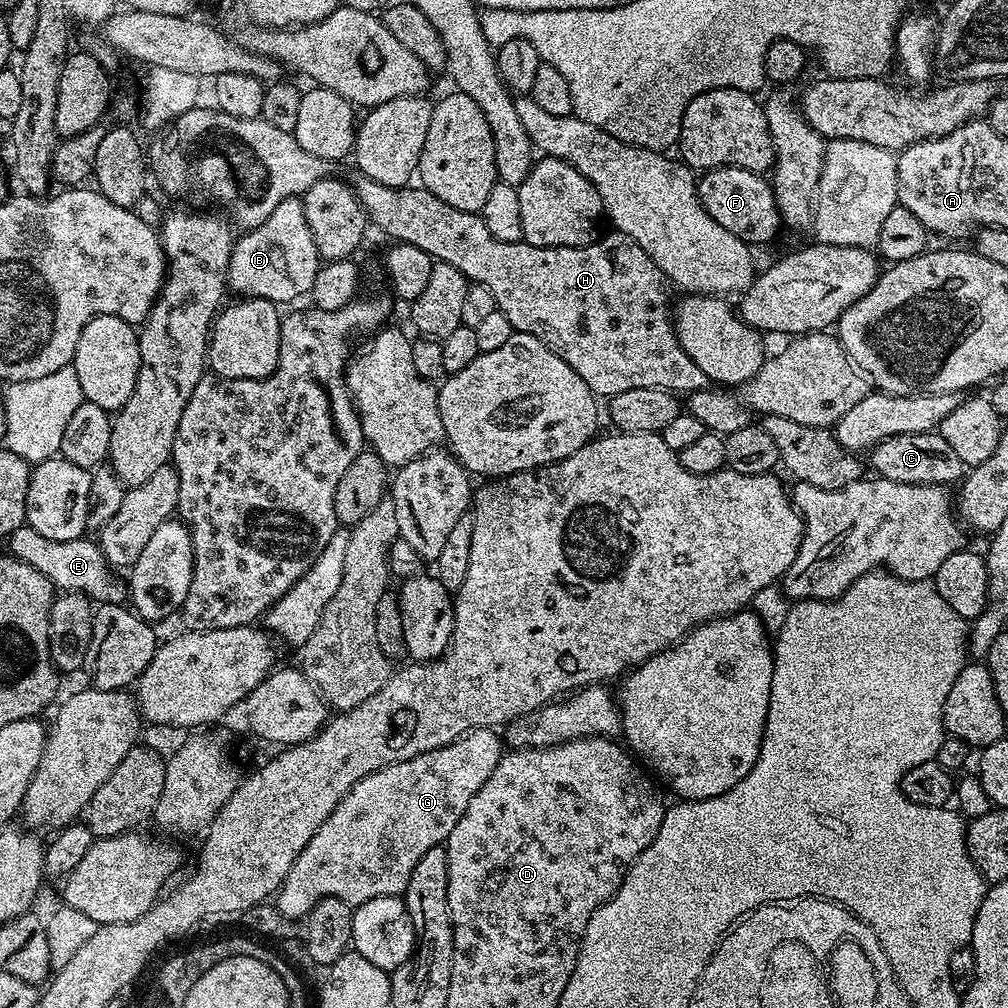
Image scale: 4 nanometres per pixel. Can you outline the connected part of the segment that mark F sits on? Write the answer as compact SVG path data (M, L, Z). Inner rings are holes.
M710 168L699 177L696 193L714 222L726 226L730 234L749 246L770 243L782 229L780 208L776 205L771 183L759 172L745 168Z

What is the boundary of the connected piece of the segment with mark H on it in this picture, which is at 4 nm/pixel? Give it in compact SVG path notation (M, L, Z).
M352 170L352 173L346 176L346 180L347 183L351 184L358 202L364 208L364 213L368 215L369 221L375 227L377 224L386 235L393 236L391 238L393 241L402 244L413 244L422 250L426 250L426 254L430 254L433 261L454 266L469 282L486 286L486 290L490 290L490 294L494 294L494 302L497 309L506 313L510 318L510 326L513 332L530 334L534 338L541 340L550 350L554 350L554 354L558 354L558 358L565 360L570 366L570 370L574 370L574 374L578 374L578 378L582 378L582 382L586 382L586 386L590 386L590 390L597 398L611 398L622 394L622 390L638 390L642 386L665 388L668 392L677 394L700 392L703 388L709 387L708 376L702 374L702 370L698 370L698 362L694 362L694 358L690 358L690 354L686 354L686 350L682 350L680 339L676 336L676 326L673 313L670 311L670 304L668 308L669 285L666 283L664 273L652 261L650 254L646 254L646 250L642 250L642 246L638 246L638 242L634 242L634 238L612 230L609 231L609 236L601 235L593 240L592 243L583 244L577 248L539 248L523 242L498 242L498 238L494 238L494 234L490 234L490 230L486 230L486 222L483 215L467 212L466 210L454 210L454 206L450 206L447 202L442 202L442 198L430 194L423 186L405 186L403 188L382 186L382 182L374 182L359 170Z

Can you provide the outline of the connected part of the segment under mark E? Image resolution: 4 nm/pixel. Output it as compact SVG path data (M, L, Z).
M27 526L14 530L12 535L7 537L7 551L15 559L34 566L46 578L52 580L53 589L60 592L82 592L91 598L97 605L118 604L123 605L126 600L126 584L123 579L119 580L113 569L110 567L104 552L100 549L95 539L81 538L79 540L47 540L38 534L38 530Z

